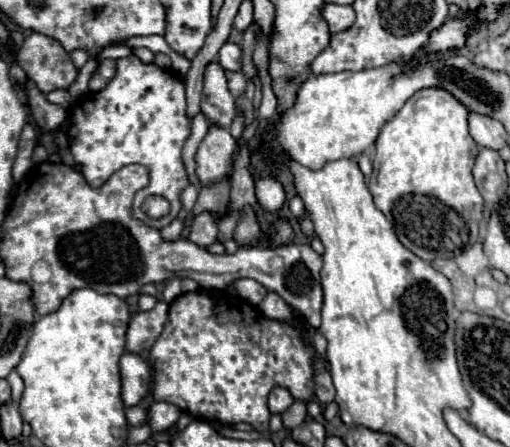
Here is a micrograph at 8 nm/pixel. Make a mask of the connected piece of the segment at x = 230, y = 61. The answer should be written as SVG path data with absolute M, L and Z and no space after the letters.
M225 42L219 50L219 64L225 70L241 70L241 48L235 42Z

